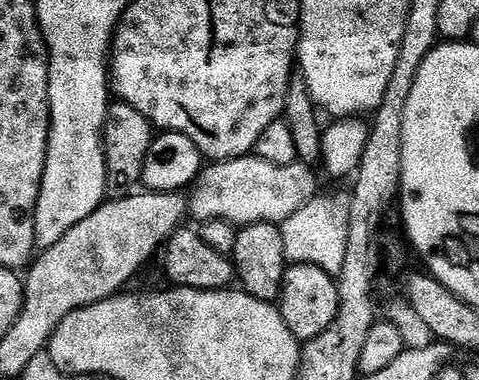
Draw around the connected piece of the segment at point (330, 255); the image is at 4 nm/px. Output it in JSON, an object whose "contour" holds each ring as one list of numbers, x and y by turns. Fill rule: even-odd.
{"contour":[[319,194,290,215,282,227,284,252,290,263,317,264,325,271,339,274,346,261,350,238,350,197]]}

